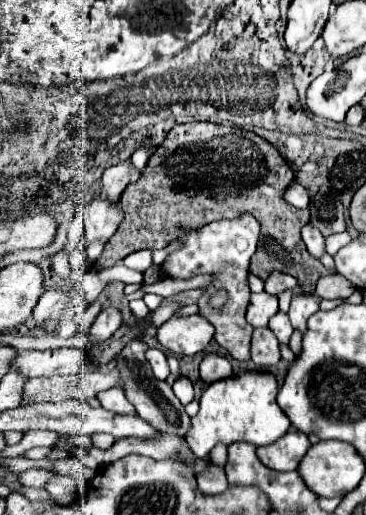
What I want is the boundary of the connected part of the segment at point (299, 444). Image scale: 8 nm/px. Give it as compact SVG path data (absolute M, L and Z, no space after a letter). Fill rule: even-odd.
M290 429L282 439L278 439L278 443L272 443L270 447L258 447L256 453L258 459L274 471L296 471L308 447L308 437L302 431Z

